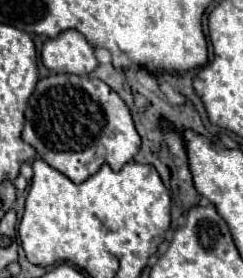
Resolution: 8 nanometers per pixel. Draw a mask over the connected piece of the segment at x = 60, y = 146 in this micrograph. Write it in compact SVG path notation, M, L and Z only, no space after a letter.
M65 73L39 79L25 111L23 139L35 147L43 161L67 175L73 183L83 183L103 163L119 171L141 149L141 139L123 99L99 79Z

